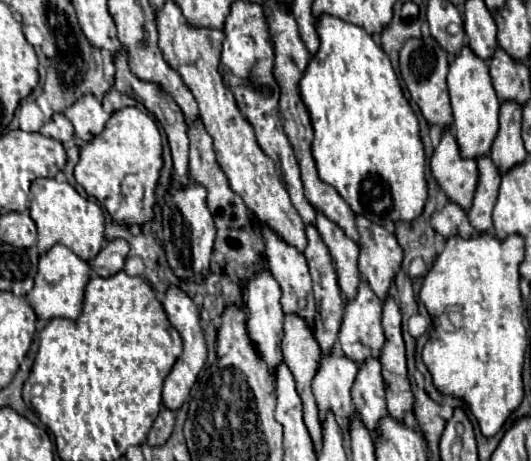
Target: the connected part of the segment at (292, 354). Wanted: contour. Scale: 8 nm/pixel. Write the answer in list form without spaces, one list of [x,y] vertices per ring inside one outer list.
[[[284,315],[282,355],[284,355],[284,363],[290,367],[294,379],[296,379],[296,391],[302,397],[302,403],[304,403],[304,423],[310,431],[312,441],[316,443],[316,439],[320,439],[320,419],[318,419],[318,405],[314,401],[310,383],[312,383],[312,375],[316,375],[316,367],[320,365],[320,347],[318,347],[318,341],[314,337],[314,331],[310,329],[310,325],[300,315]]]

